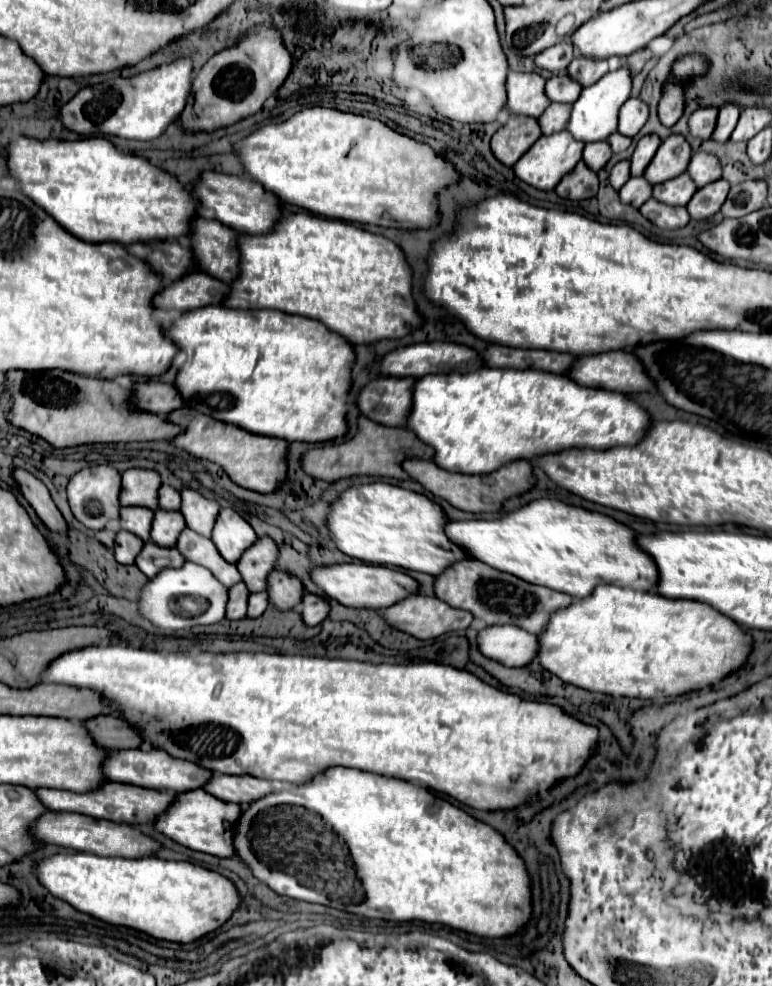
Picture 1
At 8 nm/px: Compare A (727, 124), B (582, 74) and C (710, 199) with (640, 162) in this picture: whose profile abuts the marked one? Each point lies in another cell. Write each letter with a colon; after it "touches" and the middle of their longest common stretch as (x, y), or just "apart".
A: apart
B: apart
C: apart

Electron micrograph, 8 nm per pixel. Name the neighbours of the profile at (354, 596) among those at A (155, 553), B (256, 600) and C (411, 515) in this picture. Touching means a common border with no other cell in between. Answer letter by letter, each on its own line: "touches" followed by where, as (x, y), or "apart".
A: apart
B: apart
C: touches (380, 564)

